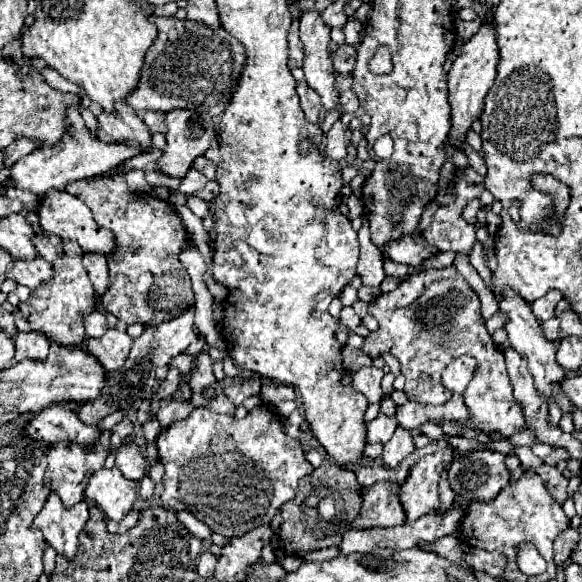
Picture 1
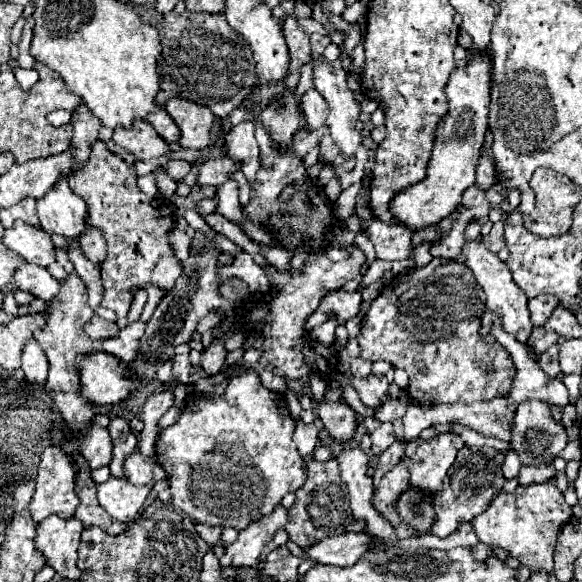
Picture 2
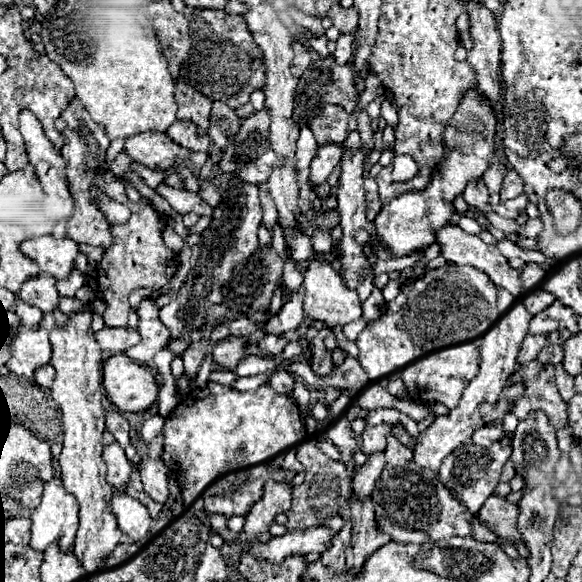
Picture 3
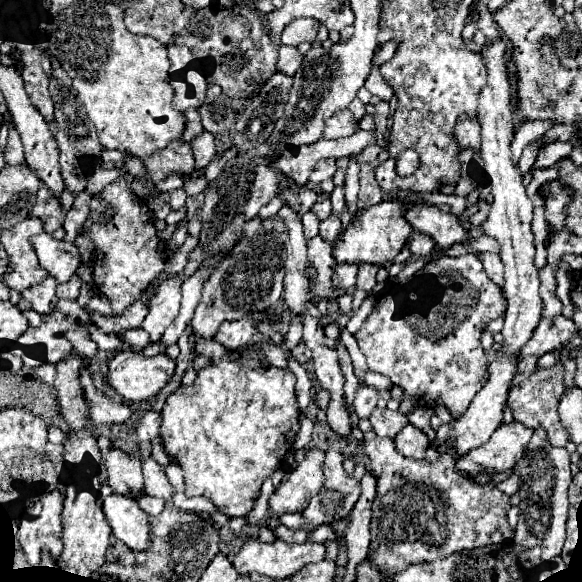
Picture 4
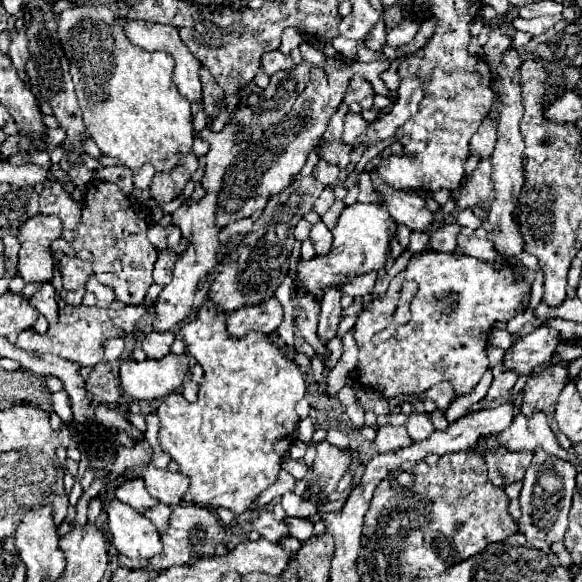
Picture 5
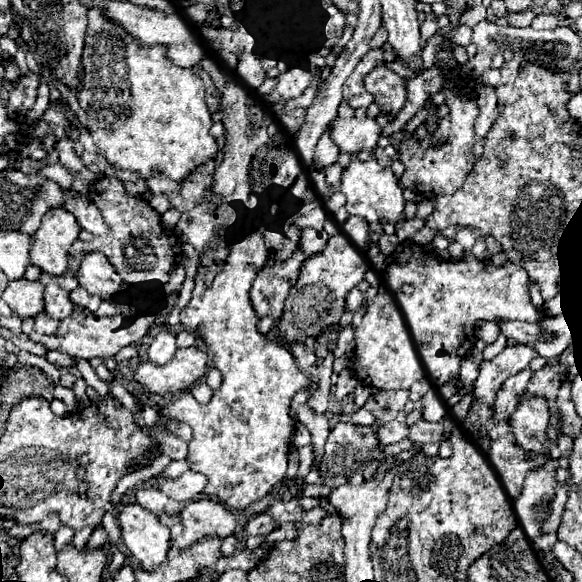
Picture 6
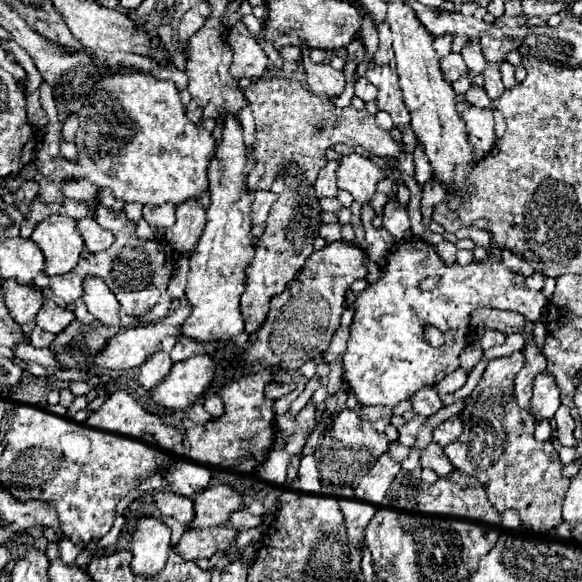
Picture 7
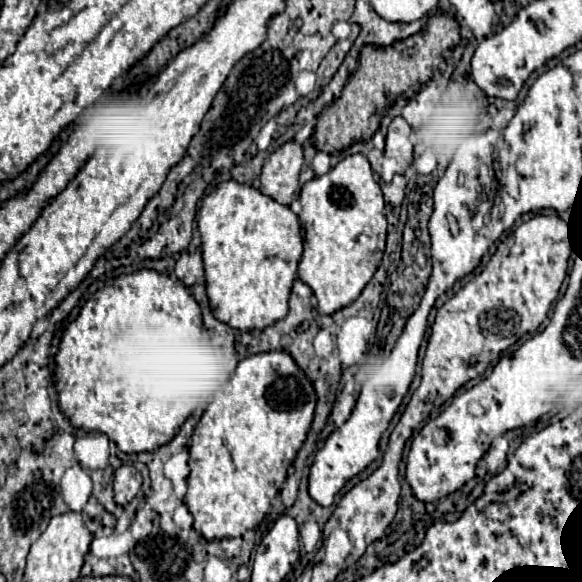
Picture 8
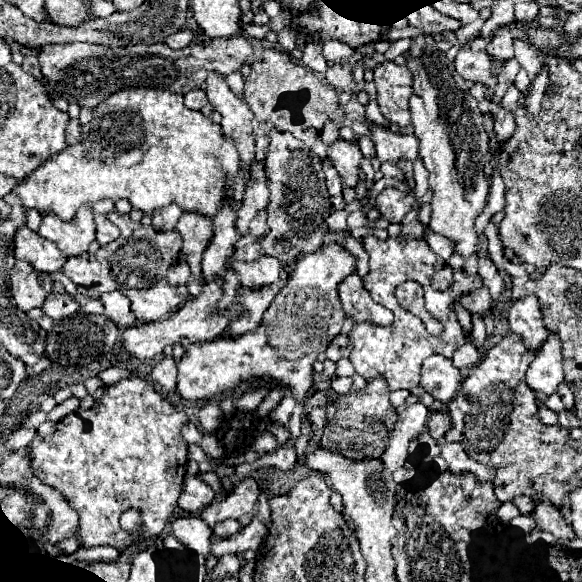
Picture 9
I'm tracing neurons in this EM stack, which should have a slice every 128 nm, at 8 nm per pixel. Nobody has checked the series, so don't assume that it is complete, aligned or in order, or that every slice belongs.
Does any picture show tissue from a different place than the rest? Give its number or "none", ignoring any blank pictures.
8

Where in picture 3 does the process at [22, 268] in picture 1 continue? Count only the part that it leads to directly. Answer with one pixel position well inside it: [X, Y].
[41, 292]

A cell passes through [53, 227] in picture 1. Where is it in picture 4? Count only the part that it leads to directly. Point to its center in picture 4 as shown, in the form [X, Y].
[42, 154]

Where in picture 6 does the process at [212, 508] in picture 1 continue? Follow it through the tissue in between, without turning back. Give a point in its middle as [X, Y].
[241, 440]

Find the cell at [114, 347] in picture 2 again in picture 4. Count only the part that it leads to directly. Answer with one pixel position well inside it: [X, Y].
[165, 303]

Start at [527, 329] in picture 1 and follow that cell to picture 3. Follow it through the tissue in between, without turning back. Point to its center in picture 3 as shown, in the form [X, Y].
[459, 247]

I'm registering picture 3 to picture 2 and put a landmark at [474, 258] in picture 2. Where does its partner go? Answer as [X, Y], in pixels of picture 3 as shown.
[482, 269]

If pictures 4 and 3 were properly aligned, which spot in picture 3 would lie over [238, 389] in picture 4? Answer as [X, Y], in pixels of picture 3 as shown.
[243, 396]

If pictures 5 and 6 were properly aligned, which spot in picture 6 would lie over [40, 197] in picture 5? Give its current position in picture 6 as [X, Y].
[46, 193]

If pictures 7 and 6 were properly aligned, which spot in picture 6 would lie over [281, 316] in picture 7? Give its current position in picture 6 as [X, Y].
[292, 302]

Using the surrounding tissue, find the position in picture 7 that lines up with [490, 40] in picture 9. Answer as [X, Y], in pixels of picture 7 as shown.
[489, 42]

